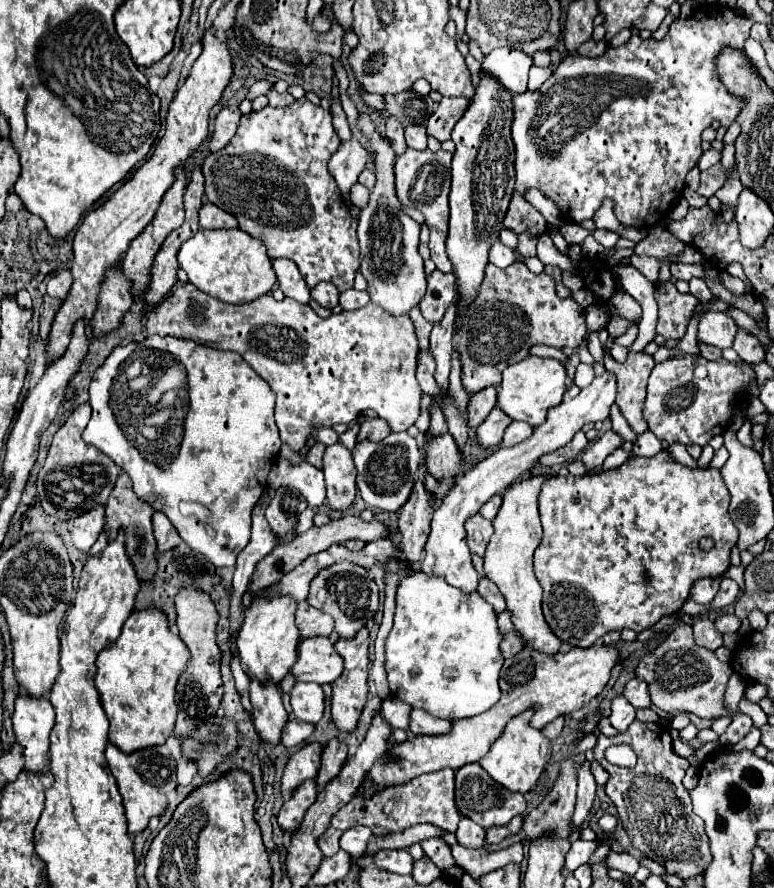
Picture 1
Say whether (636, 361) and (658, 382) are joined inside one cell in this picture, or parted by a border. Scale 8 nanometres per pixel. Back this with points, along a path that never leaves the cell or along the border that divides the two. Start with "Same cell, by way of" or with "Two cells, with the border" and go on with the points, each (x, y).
Two cells, with the border (648, 429), (648, 424), (643, 418), (642, 411), (646, 398), (648, 379), (656, 363)

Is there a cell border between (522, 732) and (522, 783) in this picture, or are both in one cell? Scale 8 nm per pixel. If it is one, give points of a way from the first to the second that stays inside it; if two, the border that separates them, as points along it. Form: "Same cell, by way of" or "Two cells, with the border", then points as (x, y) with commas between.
Same cell, by way of (532, 746), (519, 770), (525, 781)

